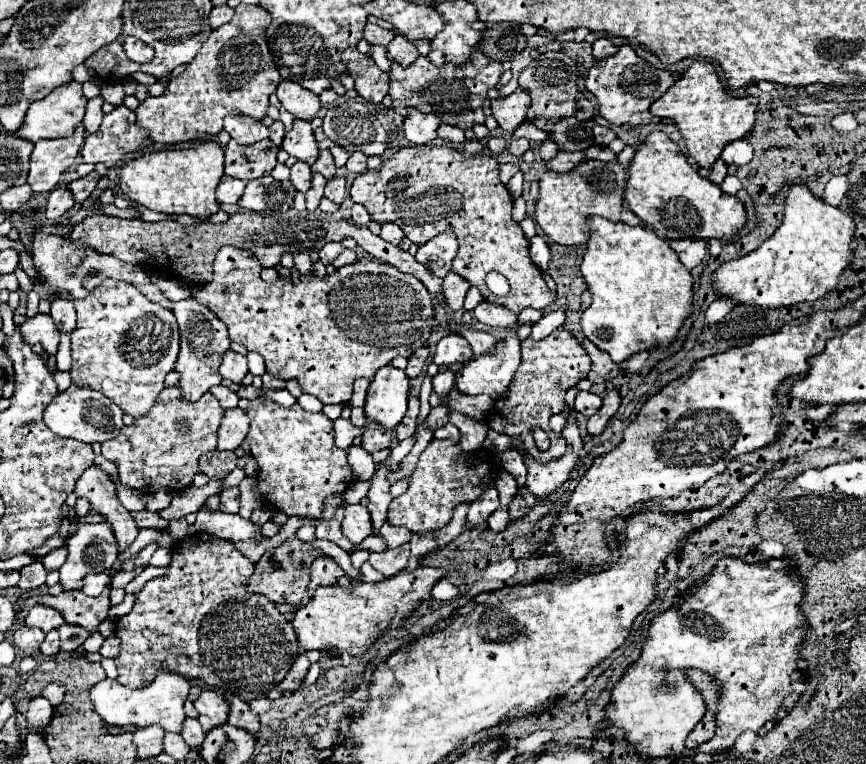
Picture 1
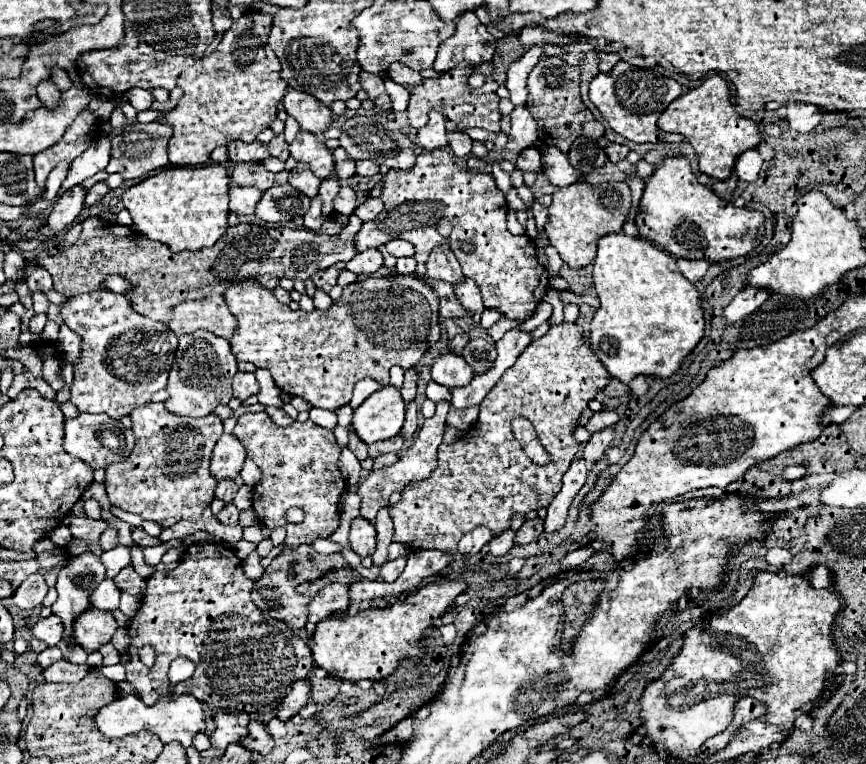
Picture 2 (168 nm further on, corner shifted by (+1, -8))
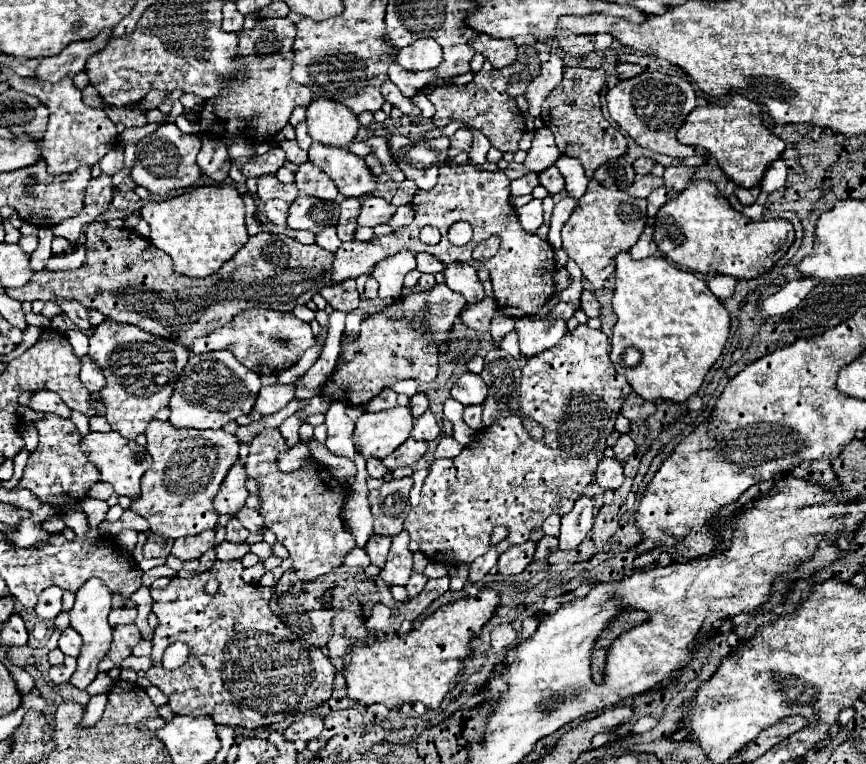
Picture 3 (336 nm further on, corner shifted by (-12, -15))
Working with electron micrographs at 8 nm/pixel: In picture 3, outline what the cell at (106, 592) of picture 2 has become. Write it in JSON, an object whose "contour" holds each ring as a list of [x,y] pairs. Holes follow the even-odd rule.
{"contour":[[[113,608],[109,612],[109,624],[111,626],[119,626],[119,624],[133,624],[137,618],[137,608]]]}

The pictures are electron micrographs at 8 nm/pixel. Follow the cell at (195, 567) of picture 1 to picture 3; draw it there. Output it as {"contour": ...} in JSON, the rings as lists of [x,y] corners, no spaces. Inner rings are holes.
{"contour":[[[215,560],[211,570],[205,570],[191,578],[175,576],[171,578],[167,588],[151,590],[153,614],[157,616],[159,624],[151,640],[153,642],[153,652],[151,652],[153,666],[147,670],[147,680],[169,698],[169,708],[177,716],[207,714],[207,716],[213,716],[217,724],[259,728],[259,726],[265,726],[263,720],[271,714],[305,712],[305,710],[317,708],[331,696],[335,666],[321,652],[321,648],[307,644],[303,638],[293,636],[293,632],[285,628],[285,624],[269,610],[269,600],[273,596],[271,594],[273,590],[263,588],[259,584],[243,582],[241,570],[243,570],[243,564],[239,560],[229,560],[229,562]],[[209,578],[219,580],[217,594],[205,592],[205,584]],[[177,640],[189,646],[189,658],[183,666],[171,672],[165,672],[159,664],[163,650]]]}

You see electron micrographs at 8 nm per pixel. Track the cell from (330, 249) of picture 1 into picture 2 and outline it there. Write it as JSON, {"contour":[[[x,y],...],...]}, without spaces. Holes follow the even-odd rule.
{"contour":[[[336,263],[332,265],[330,269],[324,269],[324,271],[318,271],[312,275],[312,281],[314,281],[314,287],[322,289],[324,293],[330,293],[330,289],[336,285],[336,279],[340,275],[340,271],[346,267],[346,263]]]}

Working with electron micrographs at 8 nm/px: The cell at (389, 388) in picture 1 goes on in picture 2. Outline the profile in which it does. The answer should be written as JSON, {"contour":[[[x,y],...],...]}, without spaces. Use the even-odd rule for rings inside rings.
{"contour":[[[384,385],[380,391],[372,393],[358,409],[350,427],[366,443],[376,443],[392,439],[400,433],[404,423],[404,401],[396,387]]]}

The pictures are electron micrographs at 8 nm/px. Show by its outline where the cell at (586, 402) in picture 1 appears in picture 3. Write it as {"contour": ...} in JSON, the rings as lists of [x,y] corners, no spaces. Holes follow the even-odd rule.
{"contour":[[[621,434],[619,440],[617,440],[617,444],[613,446],[613,450],[615,450],[615,456],[617,456],[621,462],[625,462],[625,458],[635,452],[635,442],[629,438],[629,434]]]}

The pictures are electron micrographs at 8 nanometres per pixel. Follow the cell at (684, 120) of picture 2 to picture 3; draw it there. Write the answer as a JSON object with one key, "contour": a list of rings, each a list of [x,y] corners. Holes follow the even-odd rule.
{"contour":[[[733,94],[729,104],[725,106],[709,104],[703,108],[701,106],[693,108],[685,124],[677,130],[677,140],[681,144],[705,148],[719,162],[719,168],[727,174],[727,178],[731,178],[737,186],[743,186],[743,188],[757,186],[767,166],[773,160],[777,160],[785,150],[785,142],[773,136],[763,126],[759,104],[753,100],[747,100],[743,94]]]}

